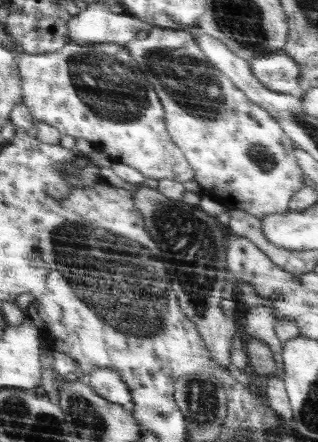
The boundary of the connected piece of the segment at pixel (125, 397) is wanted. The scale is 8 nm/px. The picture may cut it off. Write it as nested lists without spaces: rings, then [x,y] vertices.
[[[99,368],[87,375],[86,380],[101,397],[129,407],[132,395],[119,373],[111,368]]]

